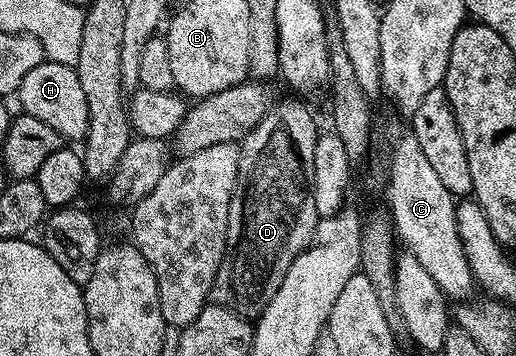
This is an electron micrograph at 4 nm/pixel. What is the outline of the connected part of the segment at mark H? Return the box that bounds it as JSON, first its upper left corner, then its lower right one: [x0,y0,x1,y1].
[18,59,90,143]

